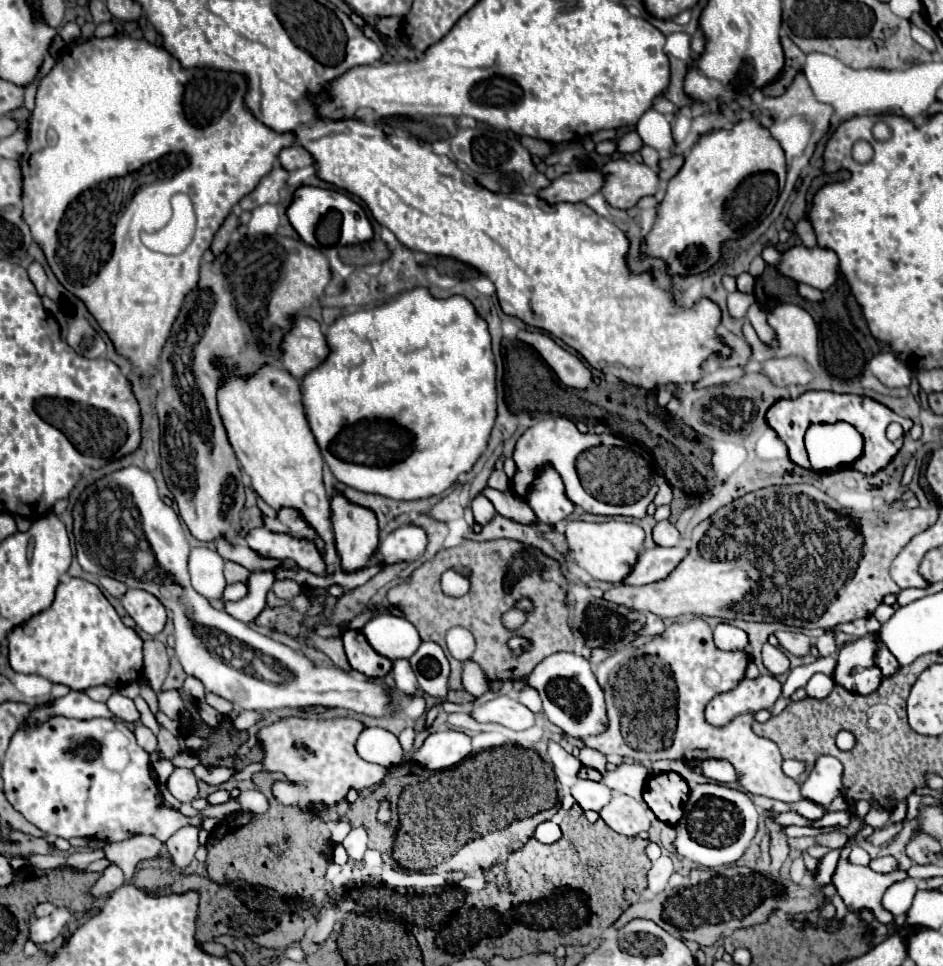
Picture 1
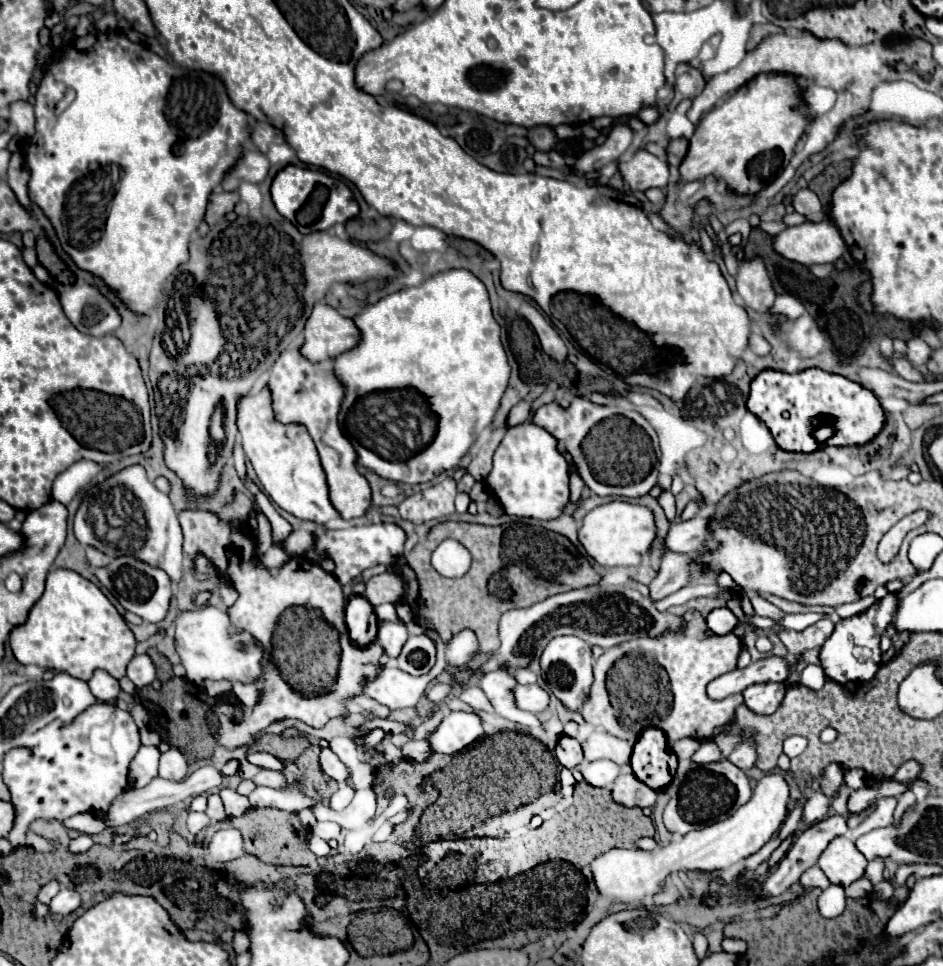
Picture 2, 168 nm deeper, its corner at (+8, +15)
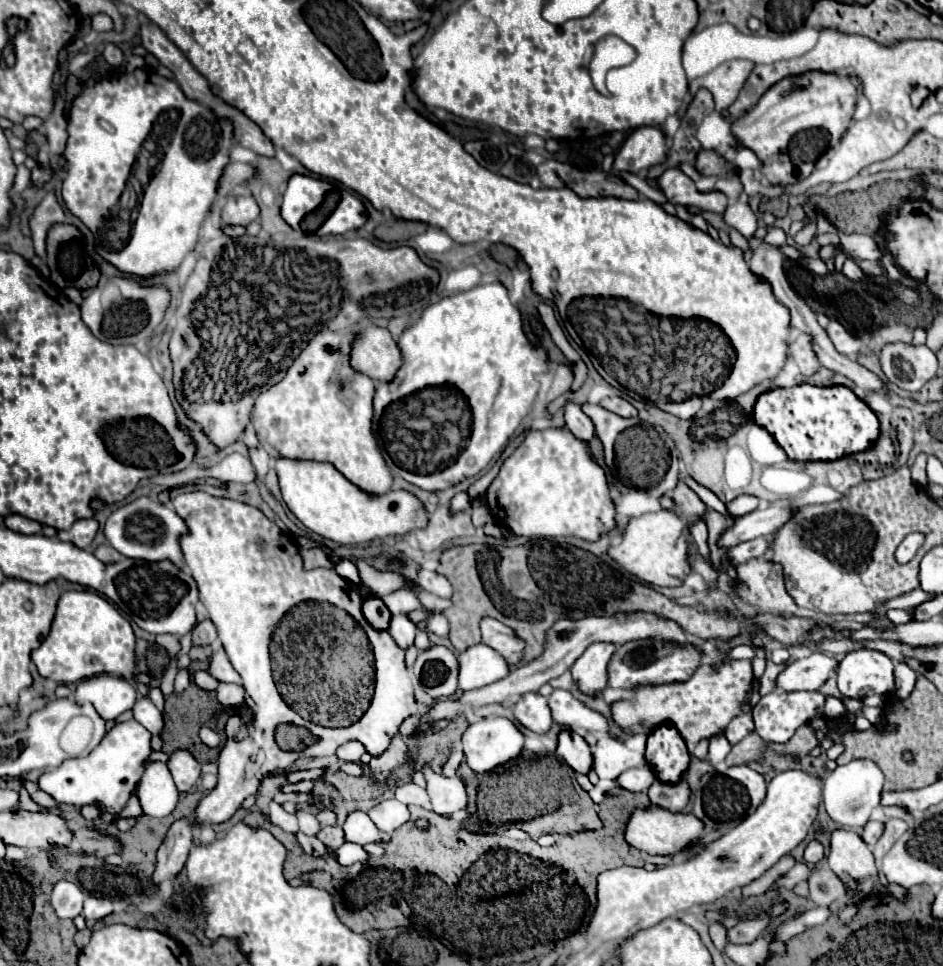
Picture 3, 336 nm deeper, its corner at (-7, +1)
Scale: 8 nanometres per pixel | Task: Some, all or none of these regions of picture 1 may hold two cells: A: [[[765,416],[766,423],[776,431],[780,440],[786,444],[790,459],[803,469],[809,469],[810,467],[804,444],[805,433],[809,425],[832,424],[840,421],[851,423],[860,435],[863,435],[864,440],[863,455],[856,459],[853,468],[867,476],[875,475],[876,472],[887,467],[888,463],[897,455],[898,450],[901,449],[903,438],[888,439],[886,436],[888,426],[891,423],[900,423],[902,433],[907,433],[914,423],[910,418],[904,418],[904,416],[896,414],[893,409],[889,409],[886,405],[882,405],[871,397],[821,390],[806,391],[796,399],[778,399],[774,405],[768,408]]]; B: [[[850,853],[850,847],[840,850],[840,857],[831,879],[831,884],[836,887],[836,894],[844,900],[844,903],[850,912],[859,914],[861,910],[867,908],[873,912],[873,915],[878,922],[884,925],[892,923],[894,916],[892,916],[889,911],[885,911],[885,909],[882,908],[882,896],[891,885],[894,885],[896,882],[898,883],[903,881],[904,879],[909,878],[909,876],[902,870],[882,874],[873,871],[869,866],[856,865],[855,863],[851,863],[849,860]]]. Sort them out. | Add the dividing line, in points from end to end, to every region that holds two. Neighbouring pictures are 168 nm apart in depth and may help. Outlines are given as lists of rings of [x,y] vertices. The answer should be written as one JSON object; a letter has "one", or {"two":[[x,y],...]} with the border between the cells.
{"A":"one","B":"one"}

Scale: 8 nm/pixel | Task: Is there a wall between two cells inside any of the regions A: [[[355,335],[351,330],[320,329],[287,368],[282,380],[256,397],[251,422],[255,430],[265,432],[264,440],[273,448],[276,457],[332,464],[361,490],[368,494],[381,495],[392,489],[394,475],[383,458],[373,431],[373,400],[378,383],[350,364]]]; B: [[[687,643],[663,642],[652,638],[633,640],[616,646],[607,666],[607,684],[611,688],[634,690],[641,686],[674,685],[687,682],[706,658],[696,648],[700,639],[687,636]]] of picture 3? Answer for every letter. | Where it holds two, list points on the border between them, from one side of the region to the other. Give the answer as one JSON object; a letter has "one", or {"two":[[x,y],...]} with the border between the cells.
{"A":"one","B":"one"}

